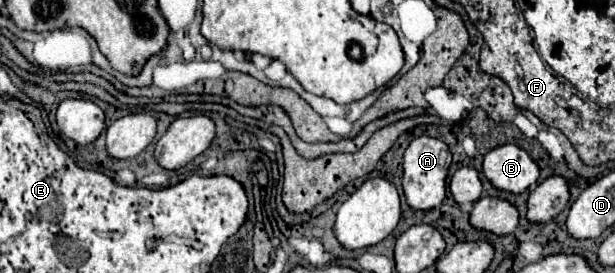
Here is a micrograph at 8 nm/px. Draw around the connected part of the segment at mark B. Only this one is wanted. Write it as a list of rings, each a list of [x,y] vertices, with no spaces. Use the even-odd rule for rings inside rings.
[[[503,144],[485,154],[483,174],[495,188],[519,194],[537,182],[539,166],[517,144]]]

